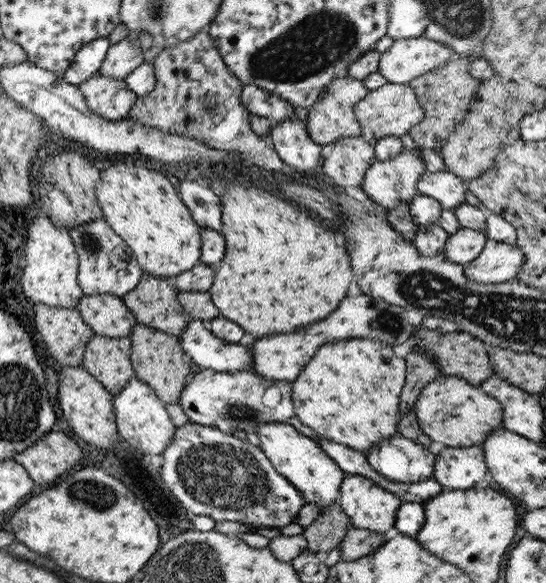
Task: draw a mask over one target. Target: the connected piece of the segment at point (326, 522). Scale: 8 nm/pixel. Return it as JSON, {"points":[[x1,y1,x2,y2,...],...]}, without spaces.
{"points":[[336,499,327,509,317,514,301,534,306,539,308,551,324,555,331,549,337,548,351,528,352,523,341,511,339,499]]}

